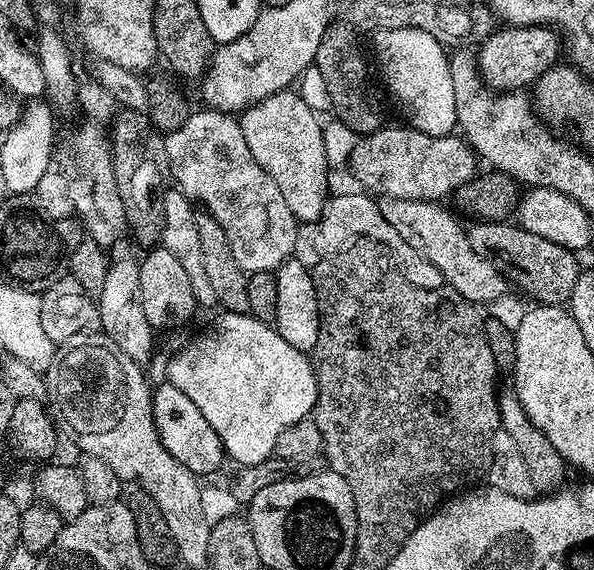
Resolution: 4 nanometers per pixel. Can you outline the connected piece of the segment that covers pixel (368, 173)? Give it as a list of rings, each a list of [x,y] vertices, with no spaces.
[[[412,125],[405,127],[381,126],[378,131],[370,135],[362,135],[356,141],[353,152],[349,155],[349,167],[357,178],[356,185],[366,192],[377,197],[387,199],[428,199],[430,201],[441,201],[444,195],[452,196],[467,181],[471,181],[474,175],[478,174],[479,156],[464,138],[456,134],[428,135],[422,131],[416,131]]]

